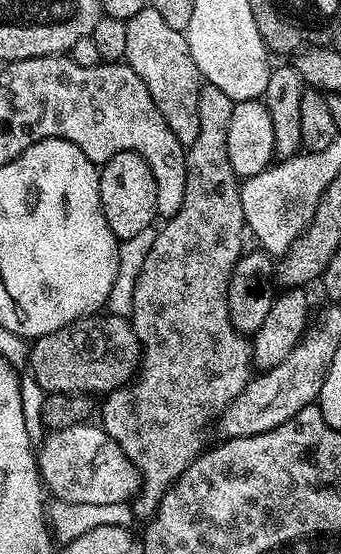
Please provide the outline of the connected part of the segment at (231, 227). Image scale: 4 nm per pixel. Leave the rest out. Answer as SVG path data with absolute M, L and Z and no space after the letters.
M211 82L205 83L200 89L198 138L194 138L194 142L187 145L186 148L188 158L186 162L186 198L182 198L182 210L178 210L178 214L174 214L174 218L164 220L161 223L162 226L159 225L154 238L154 246L150 246L150 254L146 254L146 262L142 262L142 274L138 274L138 282L134 282L134 306L132 307L130 321L140 343L139 371L134 379L125 384L119 391L109 392L105 395L102 400L104 409L101 412L99 409L98 412L98 416L104 419L102 421L104 431L110 434L110 438L114 438L114 442L118 442L118 446L124 451L126 458L130 458L130 462L134 462L134 466L140 471L140 491L131 501L131 505L133 517L137 521L141 520L141 522L147 522L155 516L160 505L160 499L168 493L172 483L196 461L201 452L205 451L206 445L209 443L209 441L207 442L208 427L211 424L213 427L217 423L218 417L228 409L230 402L234 402L234 398L238 398L238 394L242 394L242 390L254 376L252 341L245 333L238 331L234 322L230 322L228 317L230 274L237 262L240 261L246 248L246 245L244 245L246 225L242 214L242 198L240 197L241 181L234 174L234 166L230 166L230 153L226 151L226 133L230 130L230 114L232 113L233 103L229 96L222 94L222 90L218 90L218 86L214 86Z

